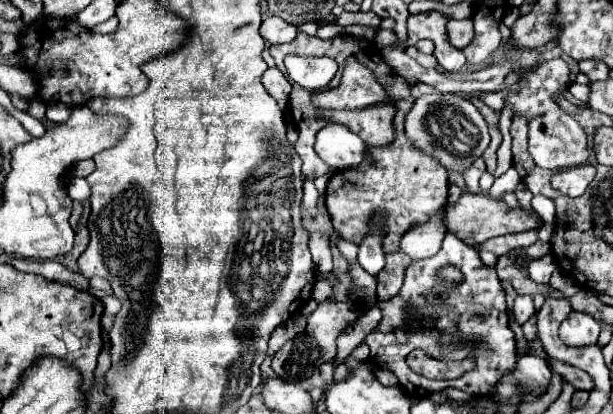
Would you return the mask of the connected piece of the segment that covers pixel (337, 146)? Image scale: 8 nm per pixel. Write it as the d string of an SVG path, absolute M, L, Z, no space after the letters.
M328 123L316 135L316 153L332 169L342 171L350 165L358 165L364 159L364 141L338 123Z

